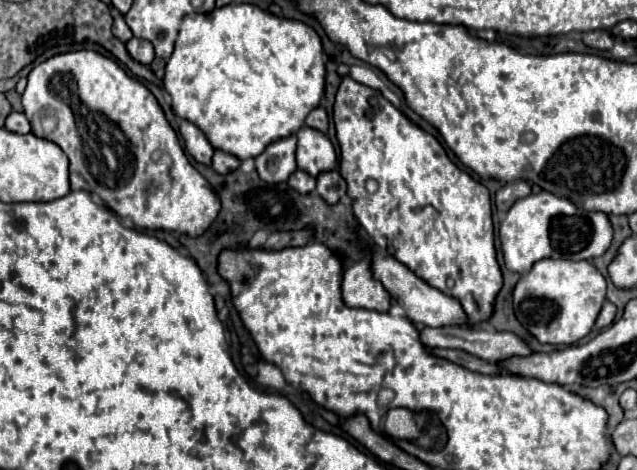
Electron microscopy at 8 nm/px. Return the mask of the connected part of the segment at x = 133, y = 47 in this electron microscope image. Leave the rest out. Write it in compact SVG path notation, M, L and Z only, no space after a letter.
M131 38L127 42L127 52L131 54L131 58L139 64L149 66L153 60L153 46L147 40L139 40L139 38Z

